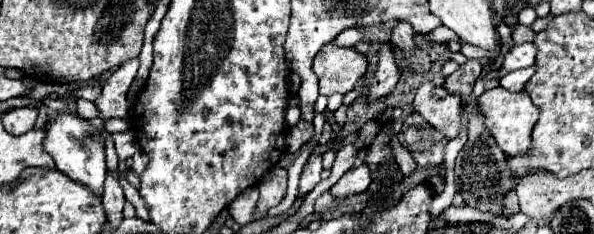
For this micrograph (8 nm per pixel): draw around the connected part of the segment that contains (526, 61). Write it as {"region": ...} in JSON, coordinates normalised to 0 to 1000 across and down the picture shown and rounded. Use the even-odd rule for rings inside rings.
{"region":[[[884,179],[884,188],[867,188],[857,222],[854,222],[854,239],[850,239],[850,256],[847,256],[847,316],[854,316],[854,308],[864,308],[864,299],[874,299],[874,291],[891,291],[891,282],[897,282],[901,274],[901,231],[904,231],[904,205],[901,205],[901,188],[891,188],[891,179]]]}

